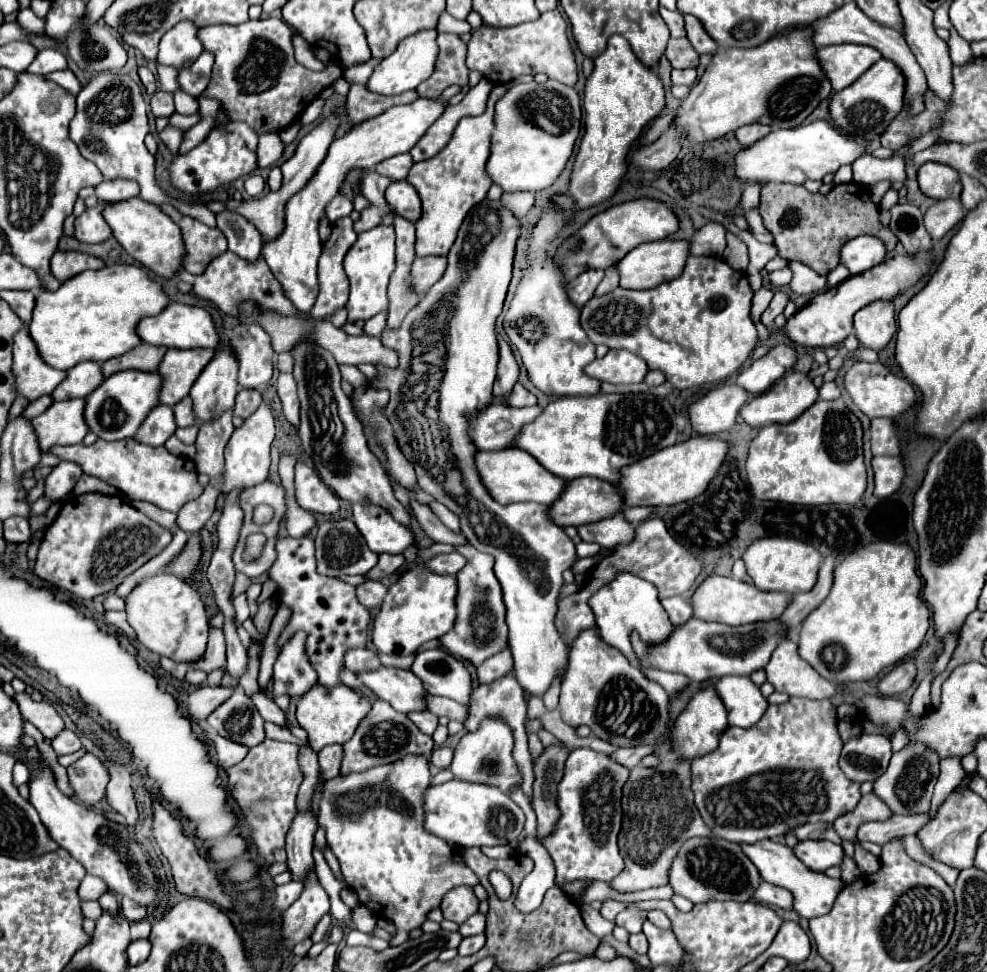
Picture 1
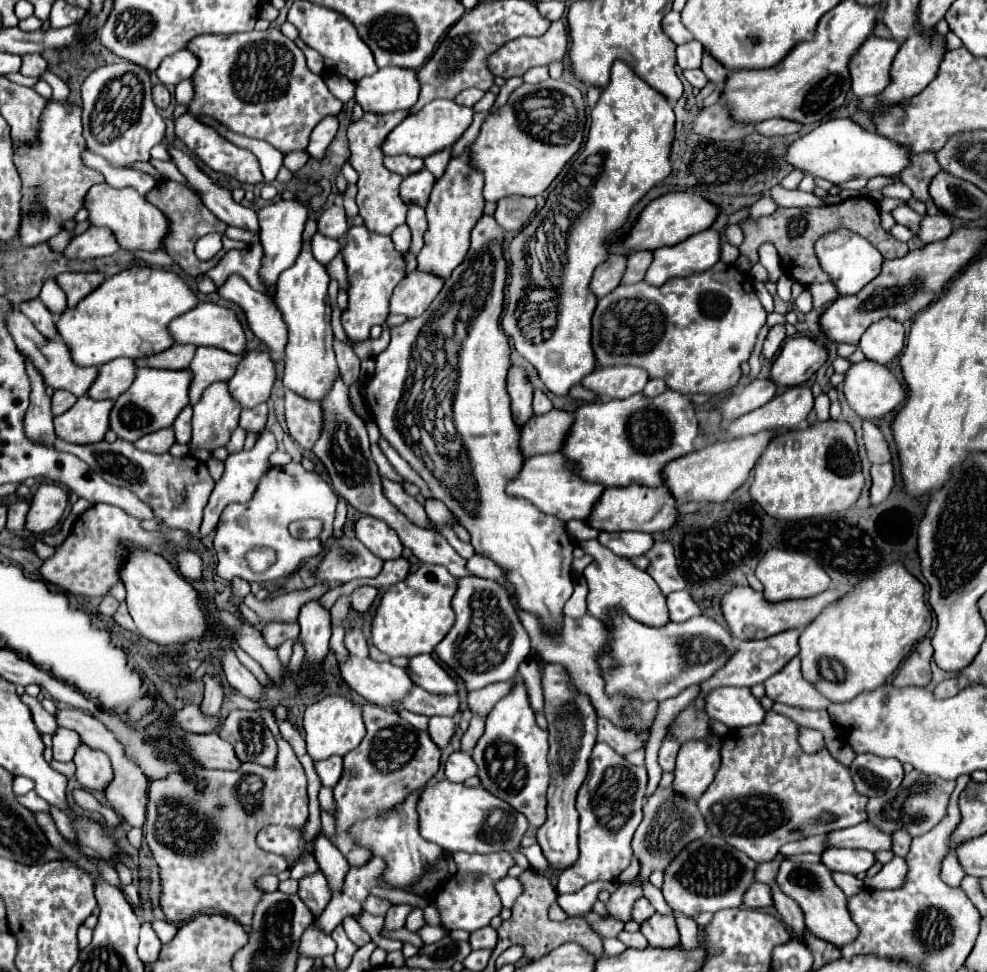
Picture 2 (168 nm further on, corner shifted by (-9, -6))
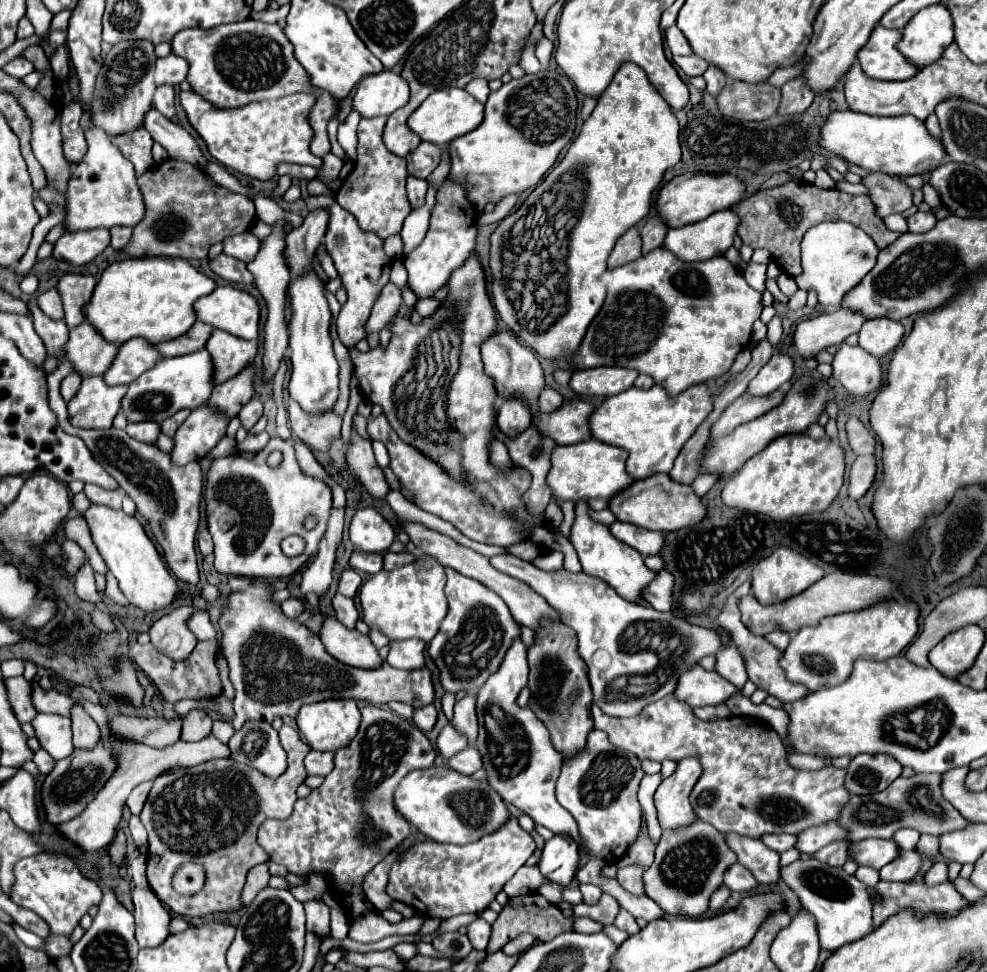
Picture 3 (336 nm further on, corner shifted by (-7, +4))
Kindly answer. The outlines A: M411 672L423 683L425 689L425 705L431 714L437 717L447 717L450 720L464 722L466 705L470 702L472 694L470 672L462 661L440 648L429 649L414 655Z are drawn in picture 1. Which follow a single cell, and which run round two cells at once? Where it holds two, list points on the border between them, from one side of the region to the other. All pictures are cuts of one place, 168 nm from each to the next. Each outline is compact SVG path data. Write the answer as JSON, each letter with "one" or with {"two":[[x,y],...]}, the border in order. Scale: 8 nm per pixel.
{"A":{"two":[[426,694],[449,697],[465,705]]}}

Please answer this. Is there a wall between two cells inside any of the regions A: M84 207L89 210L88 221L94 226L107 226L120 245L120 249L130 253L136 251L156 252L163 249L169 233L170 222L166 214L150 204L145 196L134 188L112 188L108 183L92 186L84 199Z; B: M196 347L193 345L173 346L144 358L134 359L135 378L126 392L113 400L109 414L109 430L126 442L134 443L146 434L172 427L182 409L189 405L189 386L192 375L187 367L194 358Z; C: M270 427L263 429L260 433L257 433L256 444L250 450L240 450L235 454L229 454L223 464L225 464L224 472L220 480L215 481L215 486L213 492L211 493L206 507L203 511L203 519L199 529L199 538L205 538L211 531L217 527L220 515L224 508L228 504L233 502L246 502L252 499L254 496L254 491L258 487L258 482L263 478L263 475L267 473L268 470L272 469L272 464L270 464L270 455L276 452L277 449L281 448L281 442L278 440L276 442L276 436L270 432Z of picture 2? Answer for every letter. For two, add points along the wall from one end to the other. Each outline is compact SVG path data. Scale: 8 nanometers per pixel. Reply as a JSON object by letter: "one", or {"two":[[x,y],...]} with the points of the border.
{"A":"one","B":{"two":[[137,368],[144,366],[159,369],[186,369]]},"C":"one"}

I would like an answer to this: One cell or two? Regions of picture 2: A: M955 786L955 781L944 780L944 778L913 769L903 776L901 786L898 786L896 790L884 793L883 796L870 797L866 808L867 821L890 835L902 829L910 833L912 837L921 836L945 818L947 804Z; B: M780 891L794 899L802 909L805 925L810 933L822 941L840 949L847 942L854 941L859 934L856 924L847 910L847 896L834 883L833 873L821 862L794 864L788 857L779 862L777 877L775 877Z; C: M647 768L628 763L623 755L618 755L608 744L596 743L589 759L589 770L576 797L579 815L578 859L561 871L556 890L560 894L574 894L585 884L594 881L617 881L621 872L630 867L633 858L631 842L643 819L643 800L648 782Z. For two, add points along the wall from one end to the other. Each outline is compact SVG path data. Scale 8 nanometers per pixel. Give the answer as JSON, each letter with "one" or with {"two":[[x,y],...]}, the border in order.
{"A":"one","B":"one","C":"one"}

